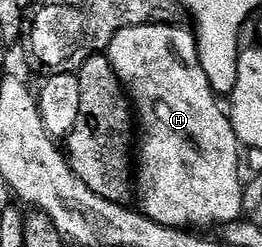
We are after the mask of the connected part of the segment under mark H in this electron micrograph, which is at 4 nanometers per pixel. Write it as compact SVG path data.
M151 23L150 25L138 25L130 29L122 29L110 41L107 49L108 60L114 65L114 69L120 78L120 84L128 93L129 100L134 108L135 118L138 120L138 162L134 167L134 191L138 196L139 210L144 212L146 217L158 221L158 225L166 227L179 227L181 229L202 229L198 227L217 227L223 229L230 223L237 222L244 215L244 189L245 184L240 183L240 165L242 169L242 144L237 139L232 128L231 118L220 108L221 100L215 91L212 90L210 81L200 64L200 54L196 48L197 38L191 30L183 31L185 28L180 25L169 25L166 23Z

